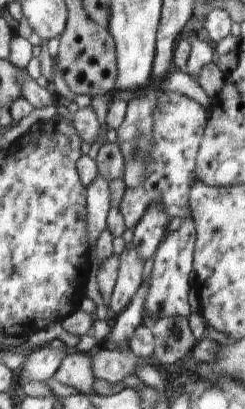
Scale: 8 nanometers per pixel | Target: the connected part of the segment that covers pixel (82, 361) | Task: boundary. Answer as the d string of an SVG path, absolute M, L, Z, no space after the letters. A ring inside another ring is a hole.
M70 351L62 359L52 378L59 383L77 388L79 393L95 393L93 383L96 376L92 372L90 355L88 354Z

